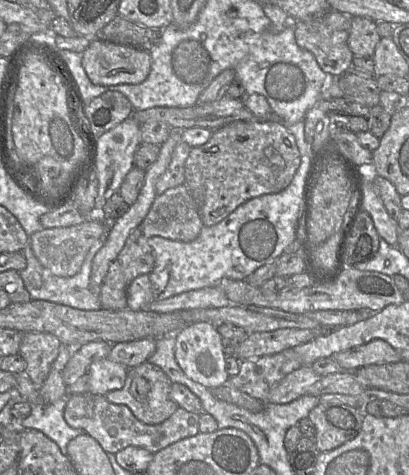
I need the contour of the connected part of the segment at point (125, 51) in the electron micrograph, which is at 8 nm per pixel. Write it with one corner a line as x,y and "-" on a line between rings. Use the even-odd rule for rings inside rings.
95,37
91,39
89,46
82,53
82,66
95,85
140,84
150,73
151,56
148,51

